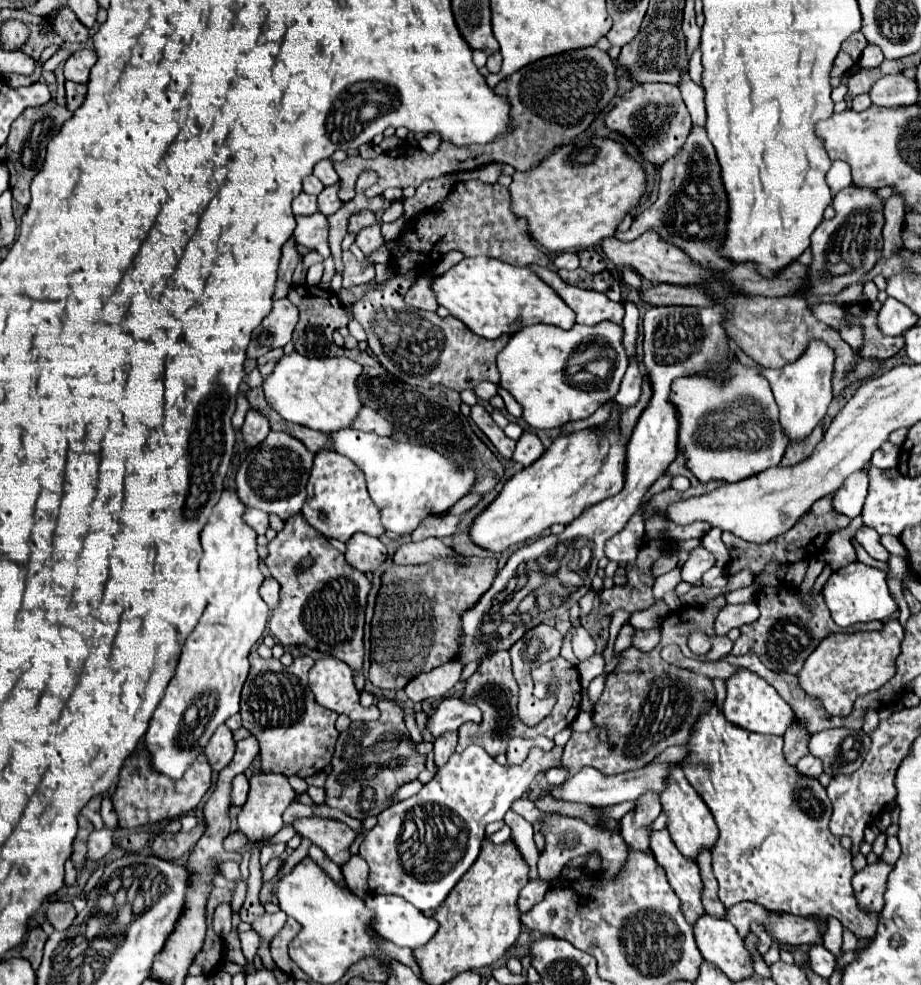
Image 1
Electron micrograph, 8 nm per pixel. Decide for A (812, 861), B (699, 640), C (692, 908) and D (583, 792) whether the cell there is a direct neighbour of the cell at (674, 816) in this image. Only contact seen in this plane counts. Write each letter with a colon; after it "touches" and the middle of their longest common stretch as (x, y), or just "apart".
A: touches (704, 802)
B: apart
C: touches (676, 846)
D: touches (665, 778)

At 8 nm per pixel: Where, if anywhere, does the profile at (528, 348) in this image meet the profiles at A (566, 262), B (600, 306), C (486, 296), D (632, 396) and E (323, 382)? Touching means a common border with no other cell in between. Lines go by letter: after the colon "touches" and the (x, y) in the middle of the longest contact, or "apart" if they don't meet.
A: apart
B: touches (598, 322)
C: touches (546, 324)
D: touches (621, 380)
E: apart

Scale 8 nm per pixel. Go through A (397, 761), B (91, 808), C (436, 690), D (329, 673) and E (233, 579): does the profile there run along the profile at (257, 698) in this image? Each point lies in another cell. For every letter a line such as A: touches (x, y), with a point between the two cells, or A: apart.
A: touches (334, 747)
B: apart
C: apart
D: touches (314, 693)
E: touches (244, 681)

